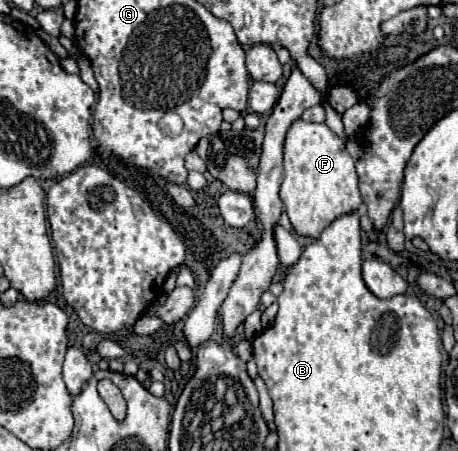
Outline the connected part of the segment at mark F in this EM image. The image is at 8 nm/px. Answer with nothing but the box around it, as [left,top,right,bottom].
[281,120,363,240]

